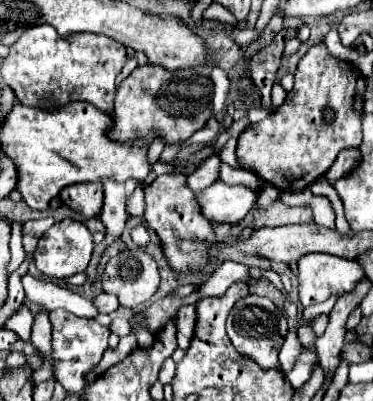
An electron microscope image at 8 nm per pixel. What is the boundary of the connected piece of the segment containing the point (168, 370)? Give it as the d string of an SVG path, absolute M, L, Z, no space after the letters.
M168 358L168 360L164 362L162 370L160 370L160 382L162 382L162 384L170 384L172 378L174 378L174 374L176 374L174 370L176 370L176 364L174 364L172 358Z

